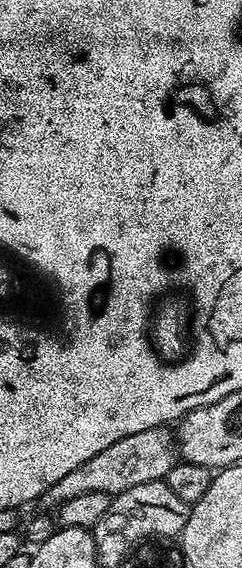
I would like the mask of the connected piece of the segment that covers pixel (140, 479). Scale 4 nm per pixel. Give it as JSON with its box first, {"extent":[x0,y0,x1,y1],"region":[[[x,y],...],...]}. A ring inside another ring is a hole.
{"extent":[38,426,178,509],"region":[[[167,426],[154,429],[142,429],[142,433],[134,433],[122,437],[122,441],[114,441],[98,457],[90,457],[90,461],[78,465],[78,469],[70,469],[66,477],[50,485],[46,493],[41,495],[38,503],[44,509],[59,509],[66,501],[74,497],[82,497],[82,493],[106,493],[110,497],[122,494],[126,489],[134,489],[134,485],[146,485],[150,481],[163,481],[166,473],[178,462],[178,452],[174,435]]]}

